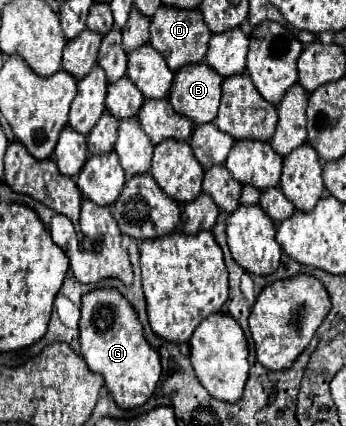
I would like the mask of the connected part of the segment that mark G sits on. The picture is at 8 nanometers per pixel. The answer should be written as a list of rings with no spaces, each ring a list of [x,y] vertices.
[[[96,289],[82,297],[80,345],[88,369],[104,377],[120,409],[140,407],[154,393],[160,379],[160,355],[146,343],[136,311],[116,289]]]

